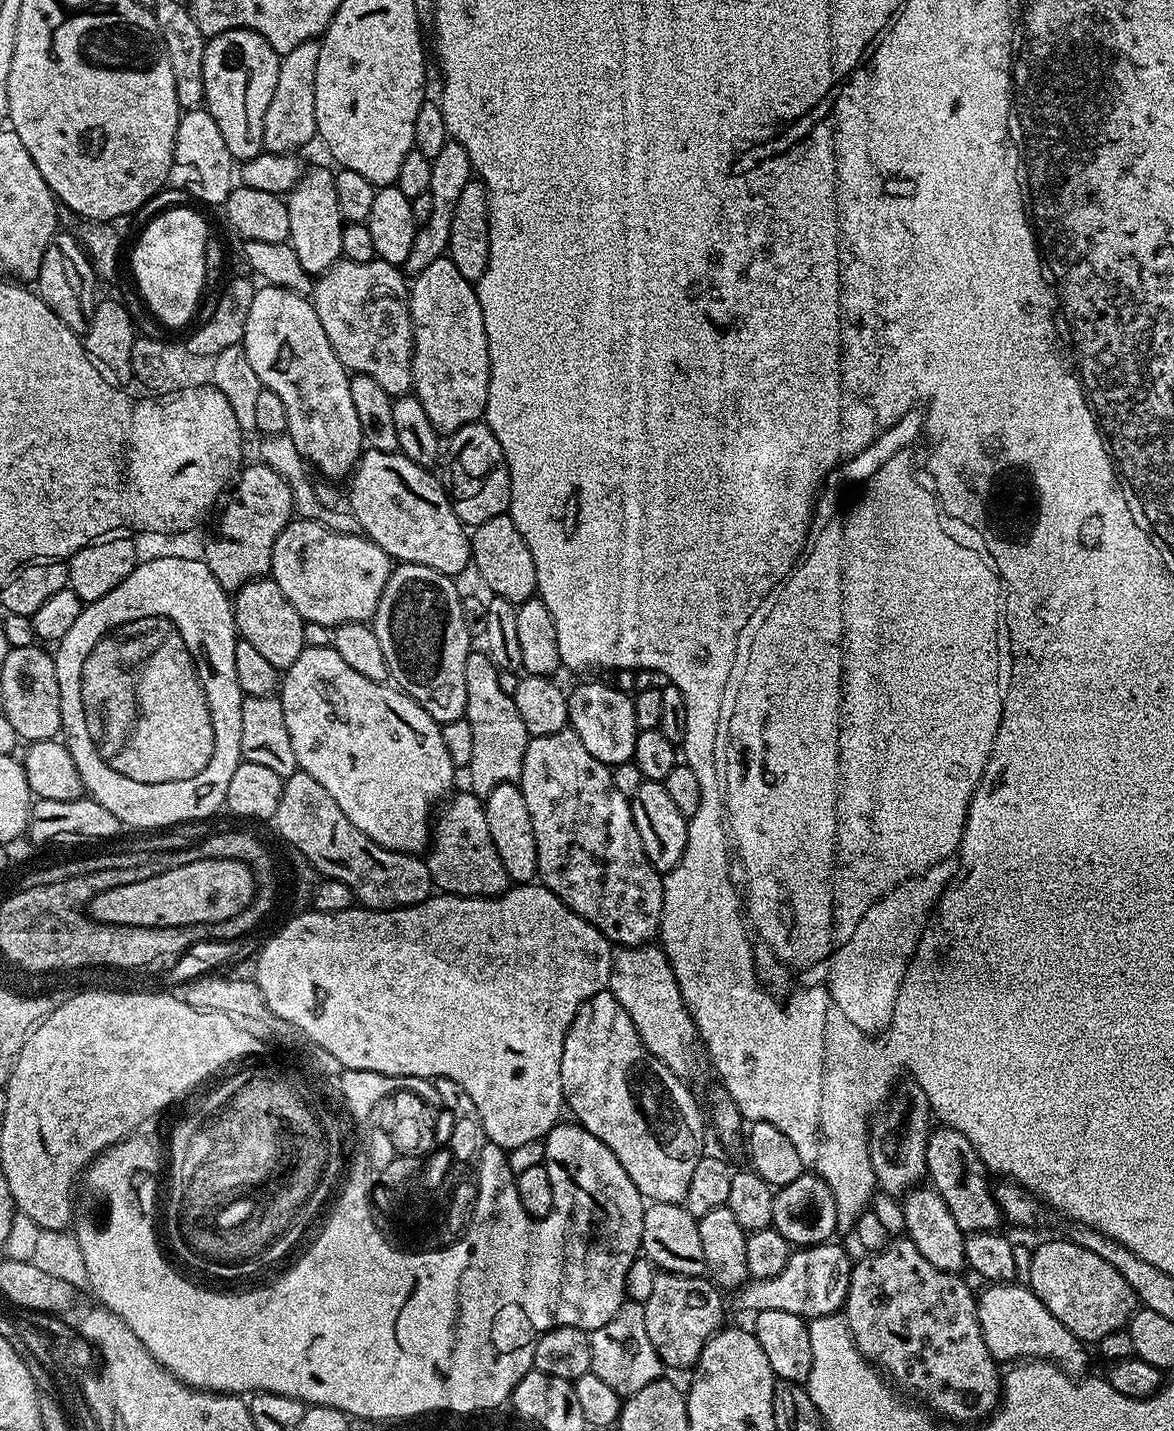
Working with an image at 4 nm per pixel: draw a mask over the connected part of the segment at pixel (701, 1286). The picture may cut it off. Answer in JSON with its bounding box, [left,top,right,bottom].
[643,1272,726,1369]

